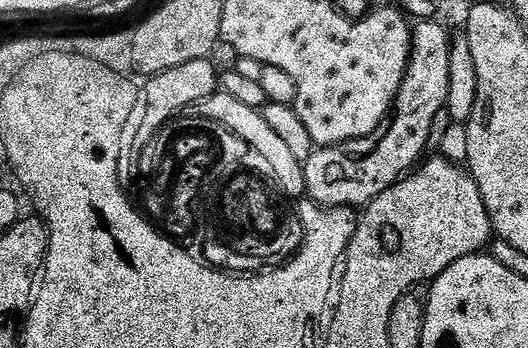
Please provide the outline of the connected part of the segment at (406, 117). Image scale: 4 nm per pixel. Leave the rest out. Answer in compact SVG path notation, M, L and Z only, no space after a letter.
M436 19L418 20L412 25L413 53L399 86L399 94L393 99L391 114L385 117L381 125L370 136L355 138L342 144L314 147L313 153L304 162L305 190L312 203L321 204L324 208L348 208L358 206L357 204L368 206L372 200L379 198L379 194L383 194L383 190L402 179L426 155L425 148L430 147L431 122L435 122L435 114L445 108L447 82L451 82L451 32L437 23Z

